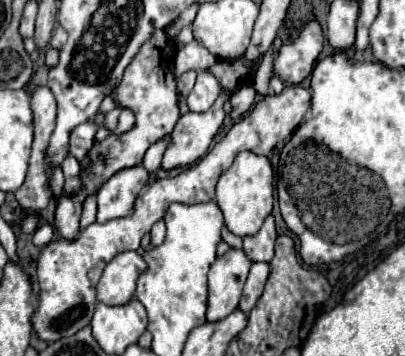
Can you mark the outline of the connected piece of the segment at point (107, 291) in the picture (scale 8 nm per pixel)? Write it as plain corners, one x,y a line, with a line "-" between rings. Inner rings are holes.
130,250
118,254
106,268
104,274
96,286
98,302
108,306
122,306
128,304
134,298
136,280
146,270
144,258

